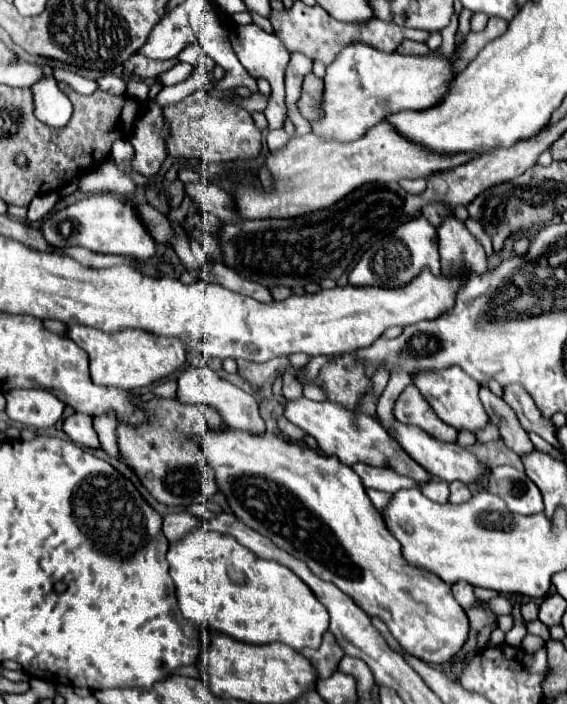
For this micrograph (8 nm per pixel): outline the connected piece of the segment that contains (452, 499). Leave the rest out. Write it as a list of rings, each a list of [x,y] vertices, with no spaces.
[[[455,481],[449,485],[449,503],[453,505],[459,505],[459,503],[465,503],[471,499],[471,493],[469,493],[469,487],[463,485],[461,481]]]

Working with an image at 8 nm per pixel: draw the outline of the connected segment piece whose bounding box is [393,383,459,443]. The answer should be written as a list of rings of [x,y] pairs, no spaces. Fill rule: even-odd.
[[[413,383],[407,385],[405,391],[399,395],[393,413],[395,413],[397,421],[401,421],[405,425],[415,425],[439,441],[449,441],[449,443],[457,441],[459,431],[453,429],[451,425],[443,423],[435,415],[431,405],[423,399],[423,395],[419,393],[419,389]]]

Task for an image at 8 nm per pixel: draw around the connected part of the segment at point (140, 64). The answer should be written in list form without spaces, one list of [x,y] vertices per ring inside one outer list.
[[[135,53],[125,63],[125,69],[131,71],[133,75],[137,75],[139,79],[157,79],[163,71],[169,71],[175,63],[177,63],[175,59],[169,59],[169,61],[151,61],[151,59]]]

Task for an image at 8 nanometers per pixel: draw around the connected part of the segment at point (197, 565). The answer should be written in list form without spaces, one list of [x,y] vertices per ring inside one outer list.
[[[197,527],[191,533],[187,533],[187,537],[181,537],[179,541],[171,543],[167,551],[167,563],[169,563],[169,575],[175,583],[179,613],[185,619],[195,621],[205,629],[221,631],[243,643],[267,645],[281,641],[297,651],[301,651],[303,647],[319,649],[321,637],[329,627],[327,609],[315,597],[315,593],[285,565],[261,559],[247,547],[239,545],[231,535],[221,535],[205,527]]]

